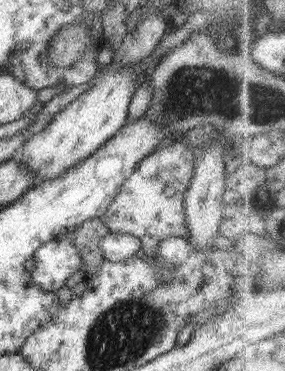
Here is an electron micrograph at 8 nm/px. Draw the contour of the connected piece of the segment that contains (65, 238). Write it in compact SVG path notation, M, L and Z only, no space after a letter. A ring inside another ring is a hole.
M64 232L58 239L44 244L35 252L36 265L30 270L30 278L46 292L56 292L64 286L68 277L80 270L81 256L75 248L79 235Z

